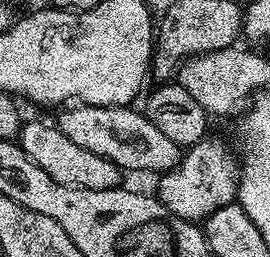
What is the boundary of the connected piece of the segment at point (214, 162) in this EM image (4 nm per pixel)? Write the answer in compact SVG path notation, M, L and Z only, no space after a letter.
M206 136L183 151L180 163L173 170L159 175L160 187L154 190L155 197L174 216L188 222L203 223L218 208L233 205L238 198L238 162L228 155L228 150L213 136Z

